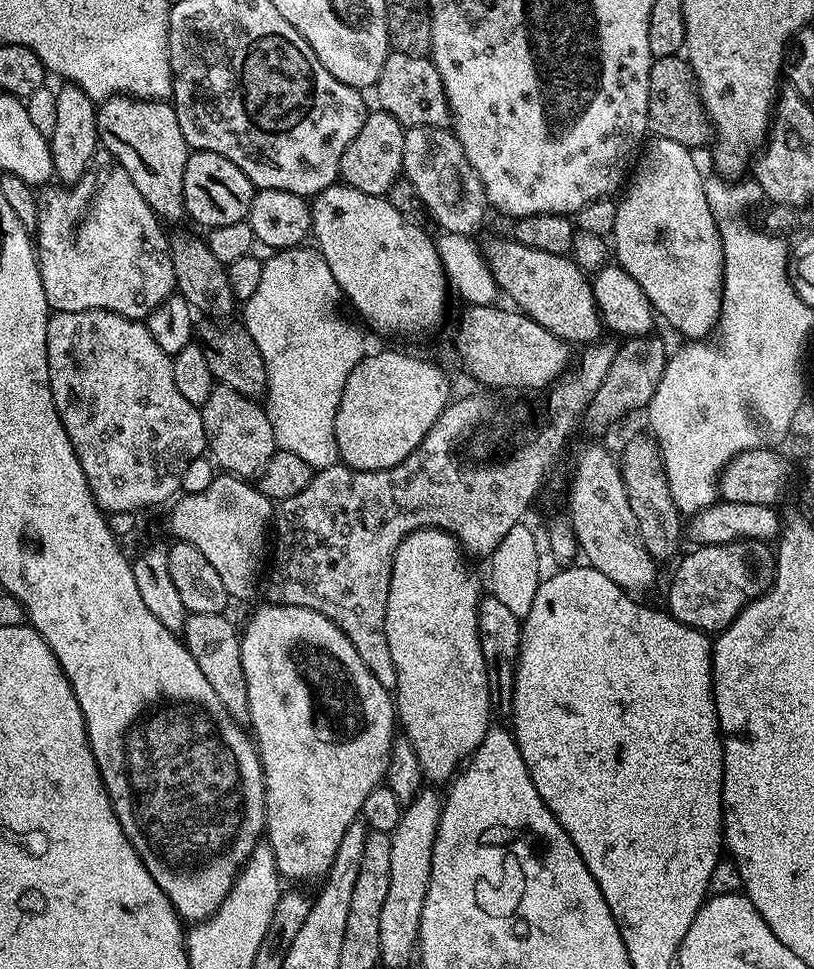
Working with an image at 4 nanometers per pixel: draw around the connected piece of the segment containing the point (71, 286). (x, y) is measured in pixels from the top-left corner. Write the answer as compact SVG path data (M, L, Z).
M103 150L97 151L92 167L81 183L52 187L45 187L39 193L34 229L36 258L40 262L42 290L46 290L49 309L52 312L110 310L131 320L147 321L150 313L176 292L172 249L169 237L164 237L165 225L160 217L150 210L146 198L138 194L138 186L130 182L123 166Z

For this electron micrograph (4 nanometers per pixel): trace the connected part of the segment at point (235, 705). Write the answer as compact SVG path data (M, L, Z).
M191 613L184 623L182 639L184 645L194 654L194 662L202 670L202 675L210 681L210 686L218 694L222 706L233 718L244 718L248 715L246 698L246 678L242 674L242 654L240 653L240 632L227 620L227 615L207 616Z

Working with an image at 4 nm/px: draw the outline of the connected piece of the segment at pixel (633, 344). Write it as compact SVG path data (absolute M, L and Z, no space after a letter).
M656 335L629 336L617 347L614 362L610 362L606 379L602 386L598 386L598 394L590 405L591 411L596 411L598 423L608 424L627 412L647 409L650 398L654 398L654 390L658 390L658 382L662 382L670 355L670 348L664 345L662 337Z

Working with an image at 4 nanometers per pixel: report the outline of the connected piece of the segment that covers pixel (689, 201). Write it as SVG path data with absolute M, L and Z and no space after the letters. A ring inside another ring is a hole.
M657 136L649 139L643 145L634 168L637 176L633 175L627 181L626 191L619 197L610 237L615 263L624 268L638 286L642 286L655 315L659 319L661 316L674 331L681 332L689 341L703 340L717 331L724 293L722 238L712 213L710 192L704 189L704 176L692 156L695 156L693 149L670 142L670 138Z

